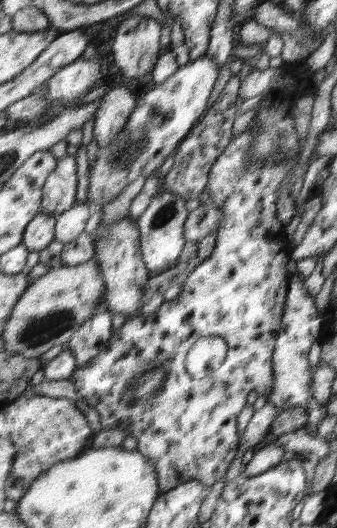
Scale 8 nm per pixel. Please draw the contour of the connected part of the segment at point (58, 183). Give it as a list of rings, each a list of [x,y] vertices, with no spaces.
[[[68,154],[59,161],[58,168],[50,175],[45,186],[44,212],[59,216],[73,208],[78,202],[78,158]]]

